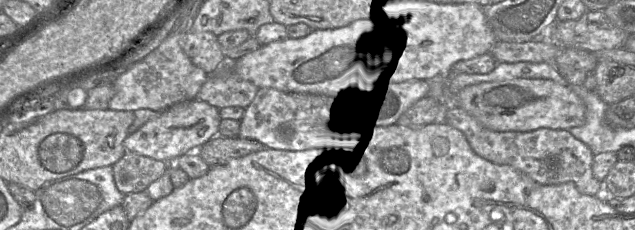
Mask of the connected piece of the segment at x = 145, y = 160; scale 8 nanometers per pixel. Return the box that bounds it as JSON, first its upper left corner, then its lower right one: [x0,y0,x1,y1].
[112,152,169,195]

